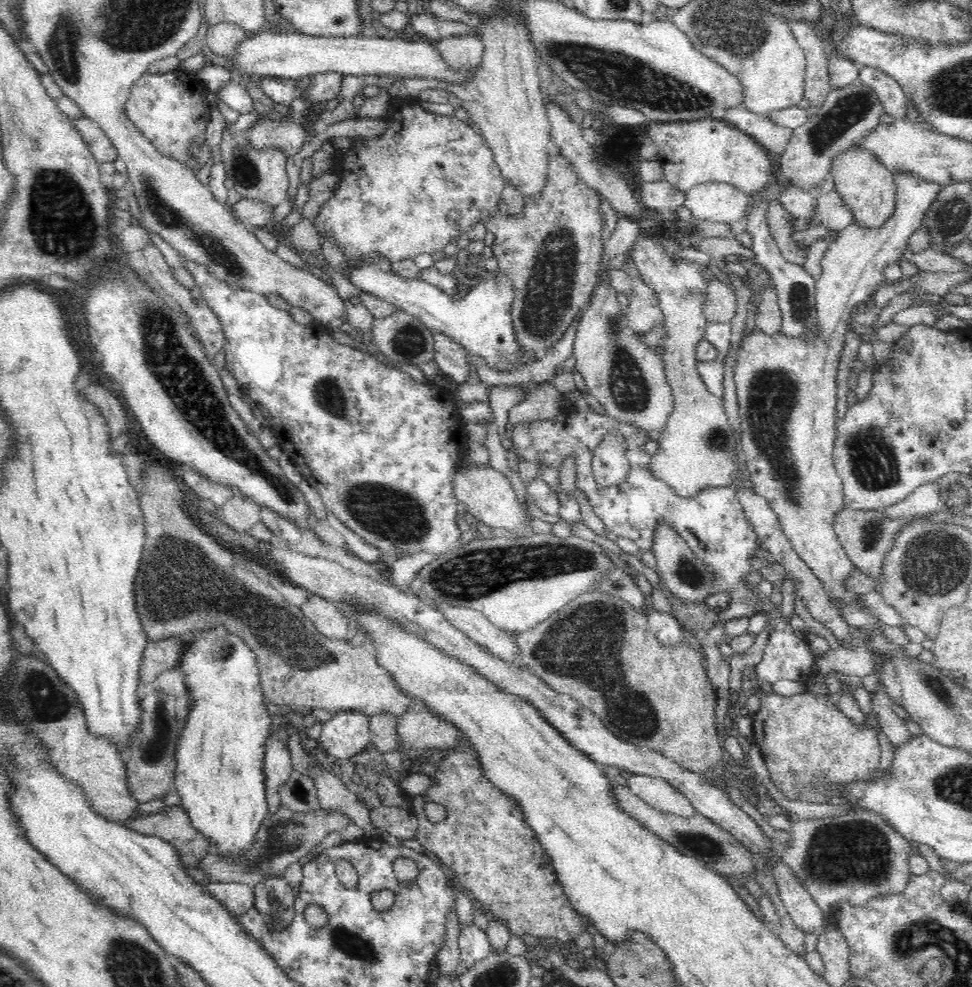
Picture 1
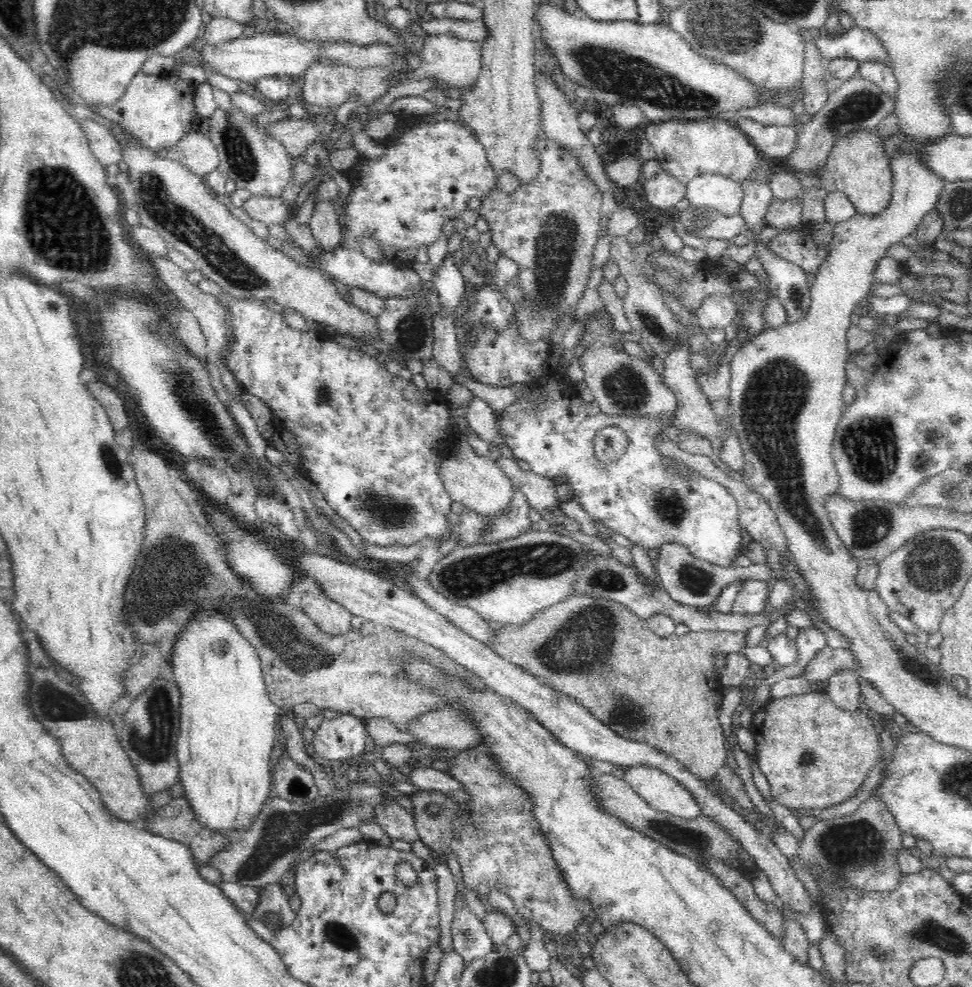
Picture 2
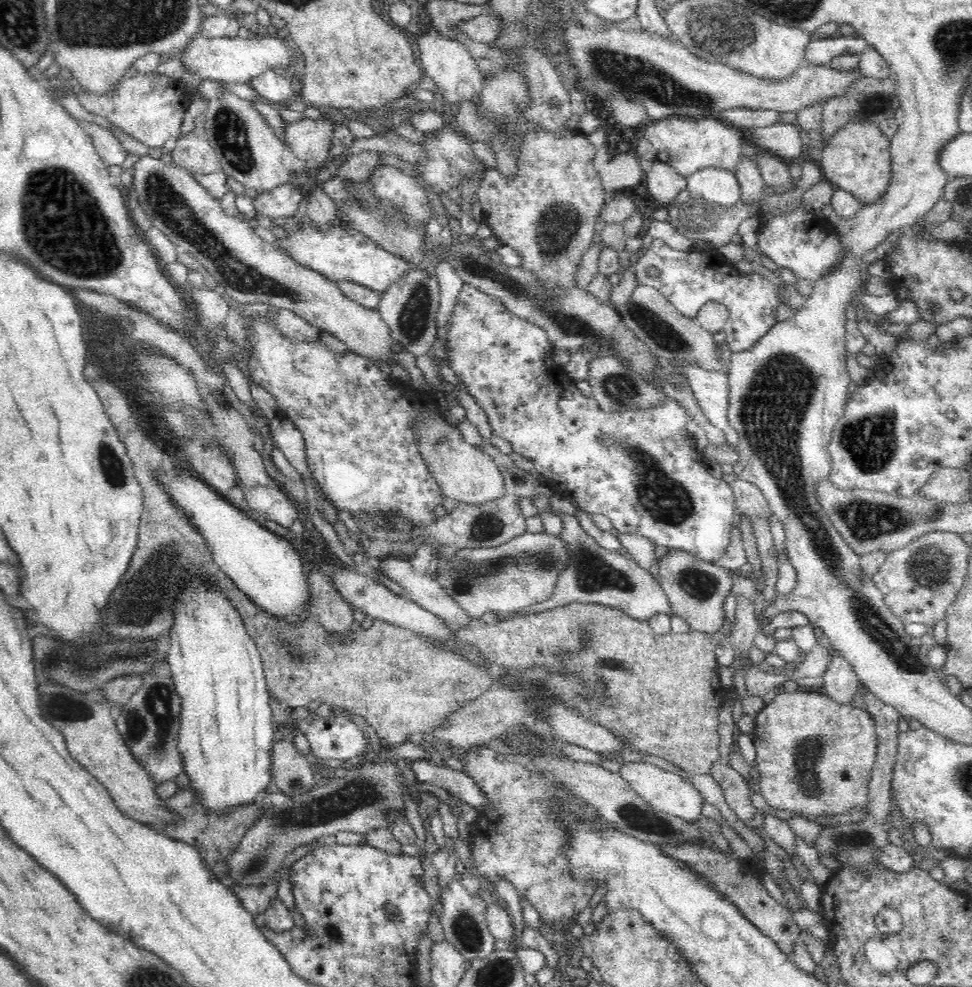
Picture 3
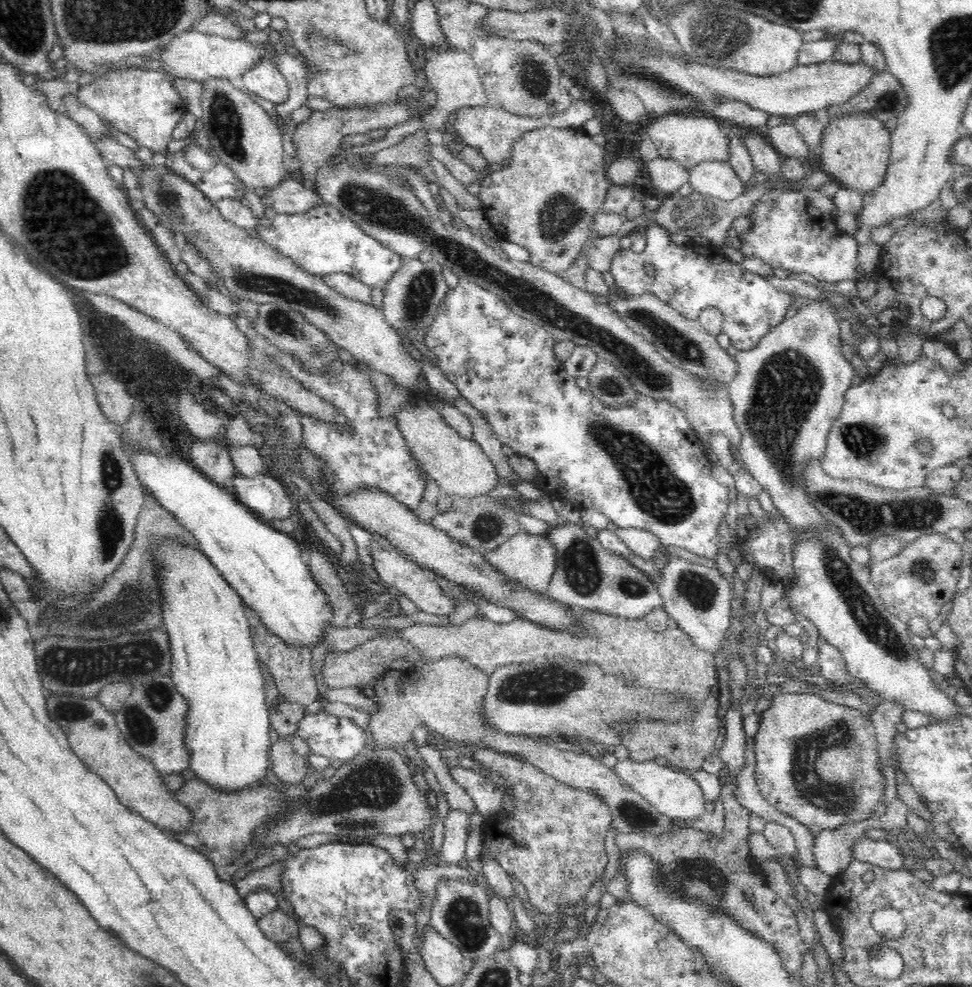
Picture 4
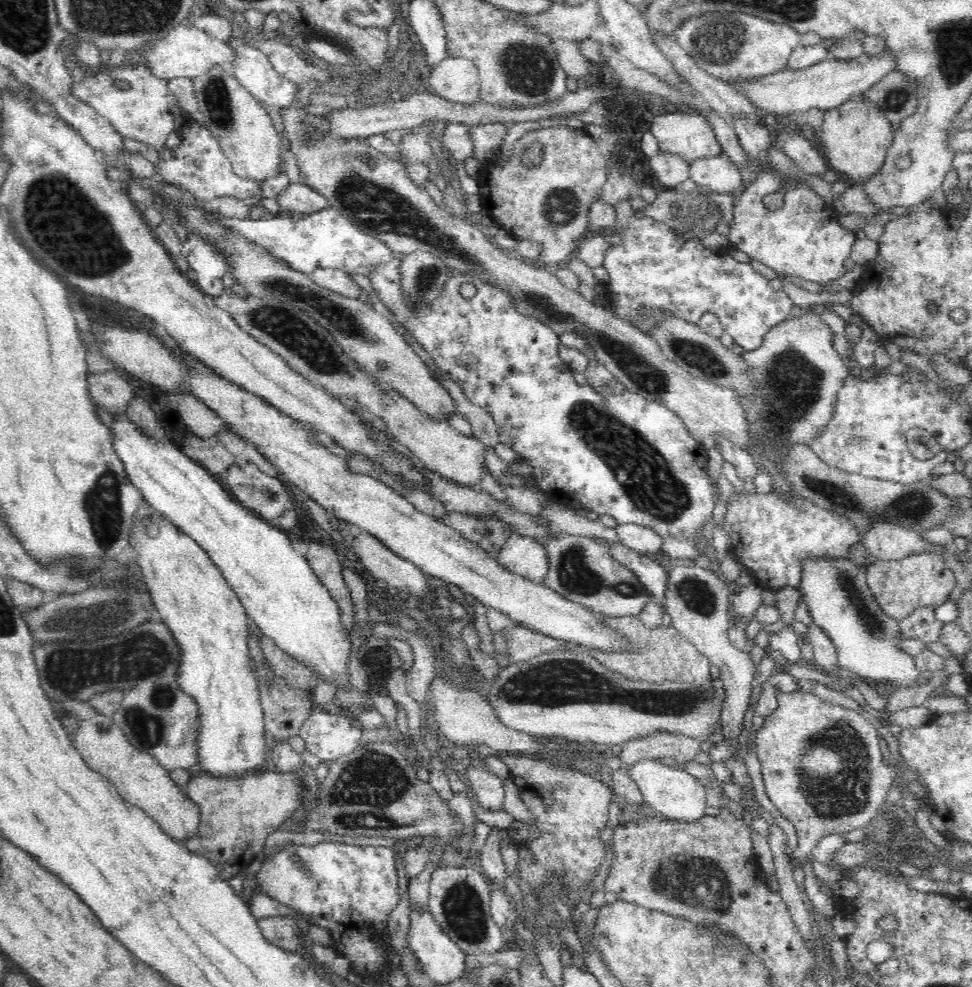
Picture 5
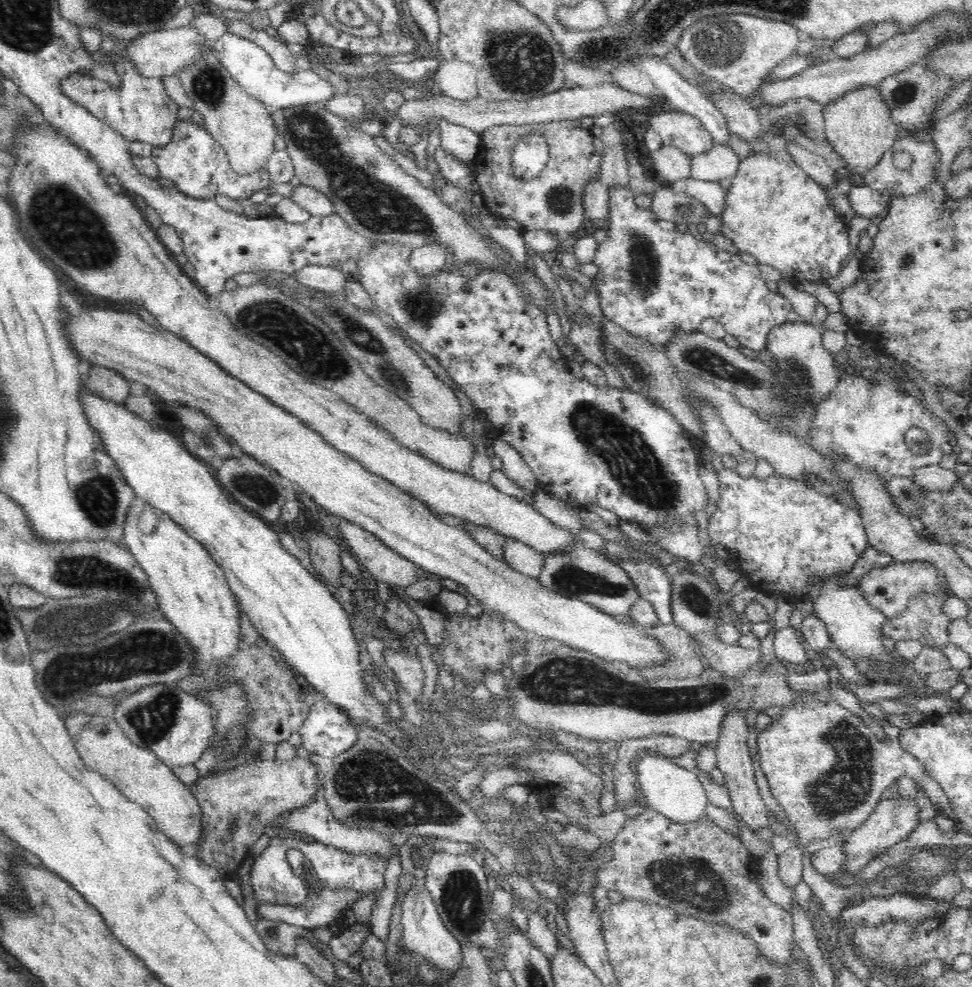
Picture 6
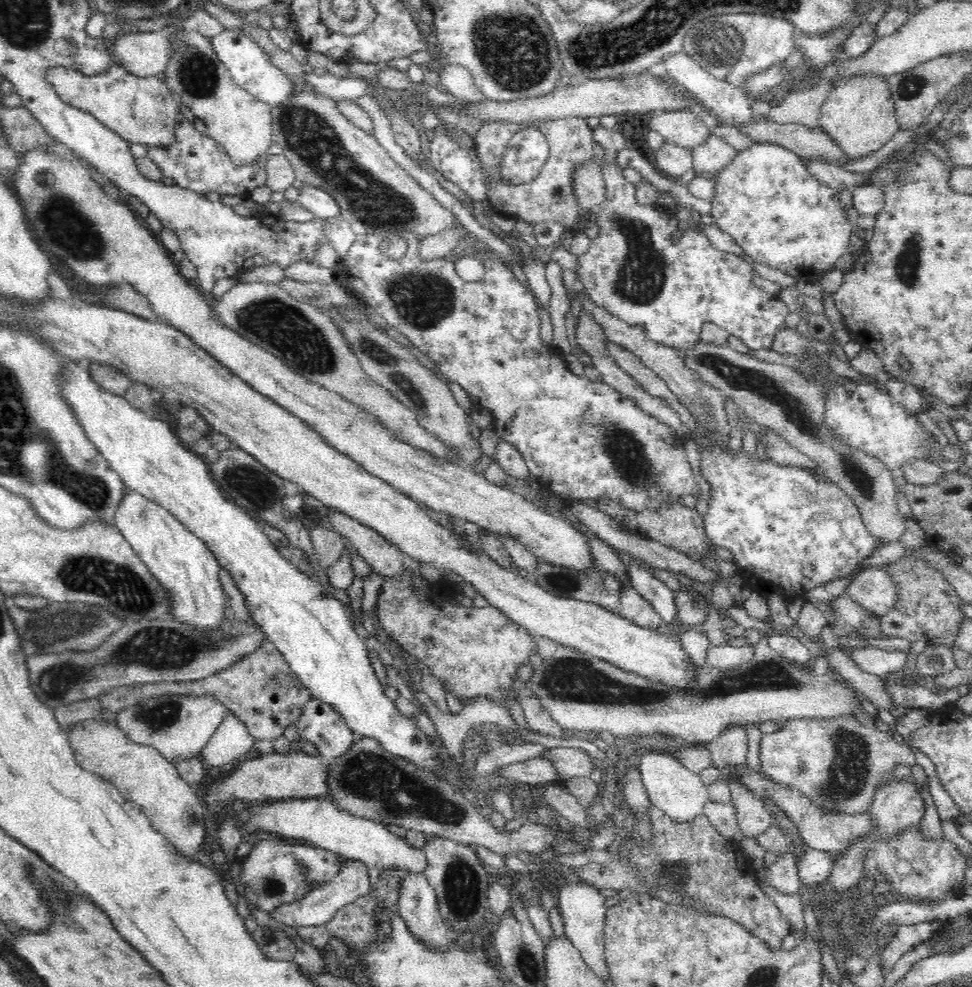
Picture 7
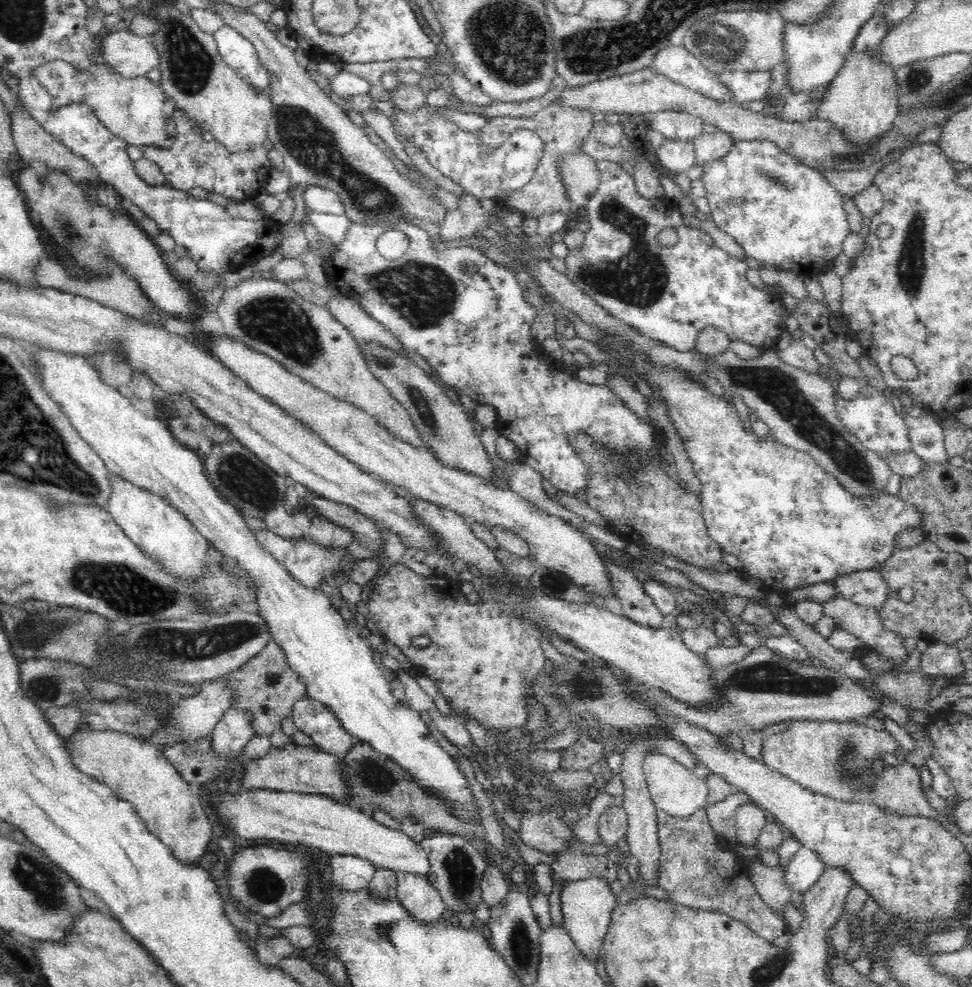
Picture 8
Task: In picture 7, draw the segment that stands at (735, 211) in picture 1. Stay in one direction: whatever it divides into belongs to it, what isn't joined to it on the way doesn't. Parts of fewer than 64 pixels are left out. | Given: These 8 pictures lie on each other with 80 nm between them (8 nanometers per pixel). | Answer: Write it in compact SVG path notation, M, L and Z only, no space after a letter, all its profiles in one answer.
M712 135L704 142L695 146L693 152L694 172L708 172L716 175L732 162L738 151L719 136Z

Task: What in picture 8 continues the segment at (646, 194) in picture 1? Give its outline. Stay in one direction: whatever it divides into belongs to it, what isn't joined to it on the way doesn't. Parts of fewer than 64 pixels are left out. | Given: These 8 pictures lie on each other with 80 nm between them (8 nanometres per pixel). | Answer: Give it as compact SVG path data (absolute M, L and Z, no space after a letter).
M666 140L657 149L657 156L668 172L685 173L696 165L695 143L692 140Z

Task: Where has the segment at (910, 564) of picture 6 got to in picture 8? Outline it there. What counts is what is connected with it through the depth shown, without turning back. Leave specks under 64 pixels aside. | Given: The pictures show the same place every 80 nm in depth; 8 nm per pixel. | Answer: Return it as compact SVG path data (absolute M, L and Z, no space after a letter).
M861 570L838 576L836 592L858 605L880 610L888 598L888 583L879 570Z

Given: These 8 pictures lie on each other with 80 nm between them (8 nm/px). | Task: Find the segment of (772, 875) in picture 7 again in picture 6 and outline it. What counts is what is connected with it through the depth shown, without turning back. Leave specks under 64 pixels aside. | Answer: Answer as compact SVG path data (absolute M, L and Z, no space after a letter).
M814 694L804 695L801 701L788 705L784 713L773 718L768 729L759 730L757 750L769 788L796 829L797 839L792 841L792 848L778 856L777 870L782 883L792 891L802 882L804 850L812 842L830 838L838 832L851 833L864 824L882 800L882 794L888 790L888 786L892 786L894 780L898 781L900 776L912 778L917 786L925 791L938 814L945 817L952 814L950 801L945 797L943 789L926 774L924 765L901 747L899 740L891 740L888 737L886 741L878 740L874 732L856 714L835 702L824 702L824 698L820 701Z

